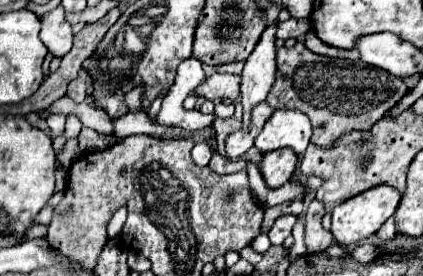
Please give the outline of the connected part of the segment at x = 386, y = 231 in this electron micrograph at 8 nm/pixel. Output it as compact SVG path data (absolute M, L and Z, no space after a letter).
M390 217L378 230L378 232L375 233L377 237L379 237L382 240L388 240L395 236L397 233L395 228L395 220L394 217Z

